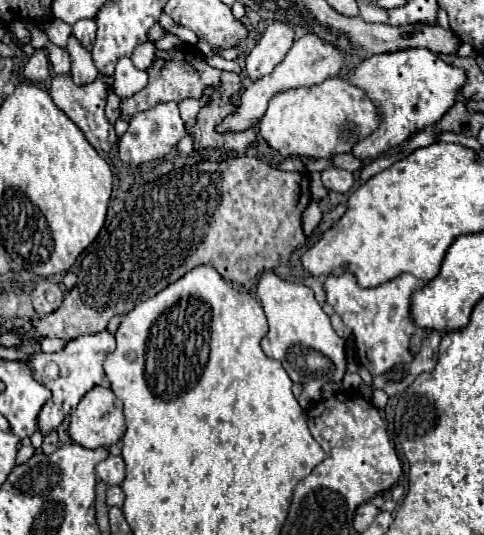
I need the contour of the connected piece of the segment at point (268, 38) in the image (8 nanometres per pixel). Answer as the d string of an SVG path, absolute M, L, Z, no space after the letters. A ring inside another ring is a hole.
M274 22L266 28L262 38L256 42L252 52L246 56L246 74L250 80L260 80L284 60L286 52L294 42L294 26Z

